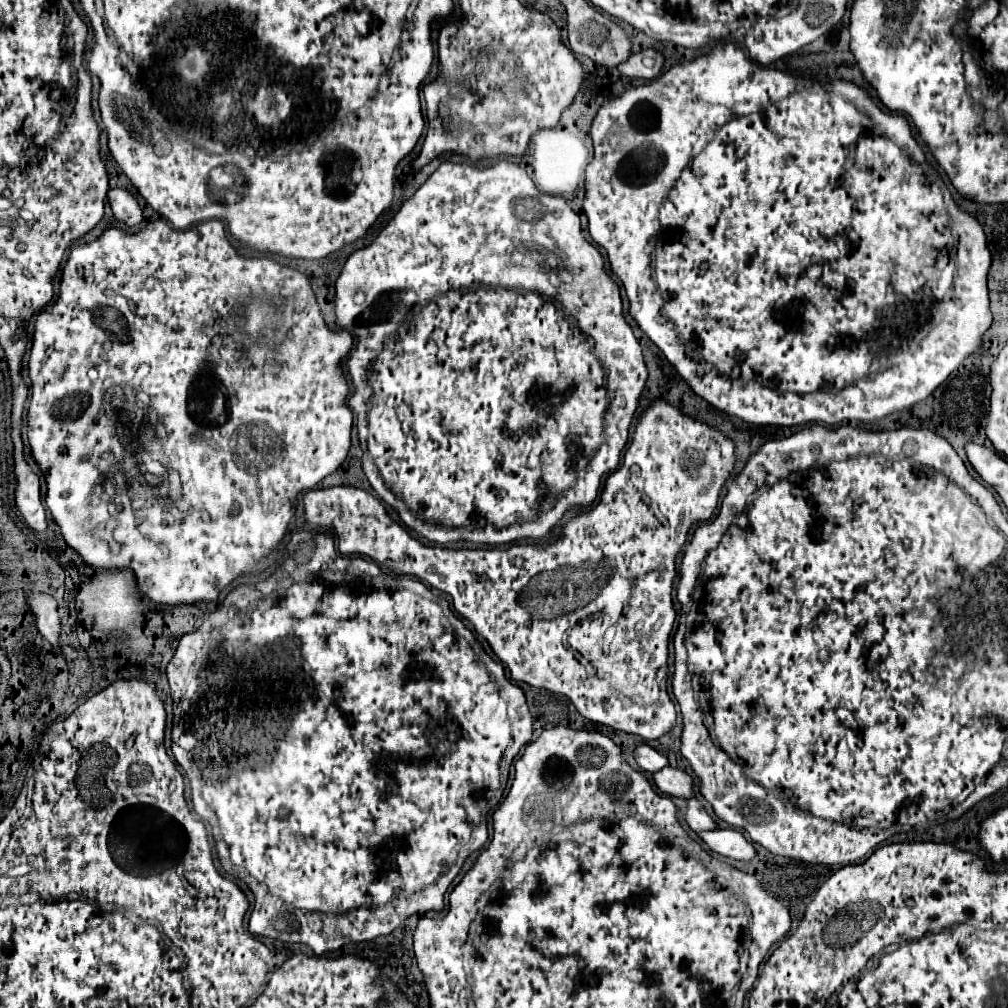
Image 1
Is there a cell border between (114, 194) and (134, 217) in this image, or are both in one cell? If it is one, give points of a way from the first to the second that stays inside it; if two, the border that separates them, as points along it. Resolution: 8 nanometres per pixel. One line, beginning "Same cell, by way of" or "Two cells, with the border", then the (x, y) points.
Same cell, by way of (135, 215)

